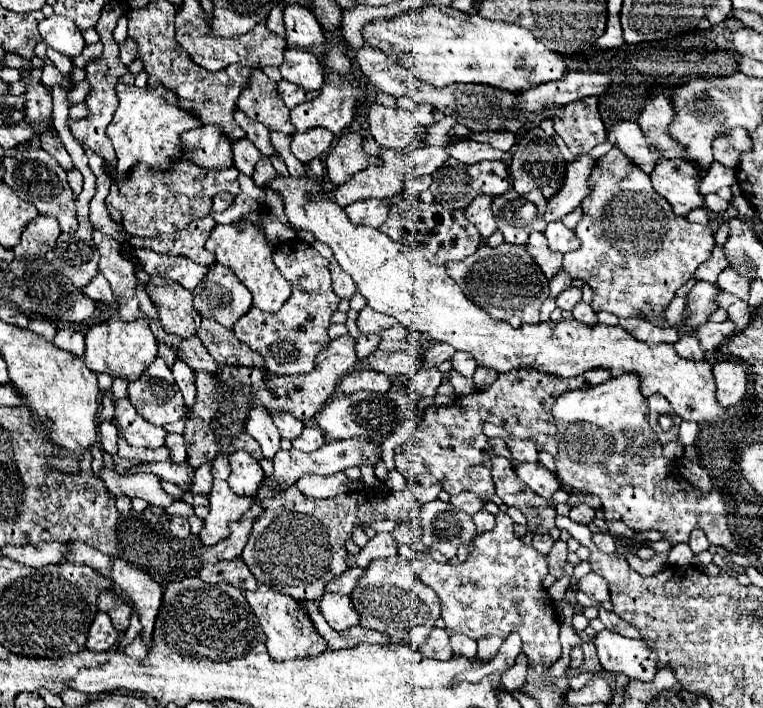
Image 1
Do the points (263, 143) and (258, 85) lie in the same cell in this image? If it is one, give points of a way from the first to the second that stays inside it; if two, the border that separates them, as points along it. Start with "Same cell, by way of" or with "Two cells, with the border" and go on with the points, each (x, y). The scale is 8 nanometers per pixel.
Two cells, with the border (236, 107), (241, 109), (241, 112), (246, 113), (250, 119), (259, 121), (271, 130)

